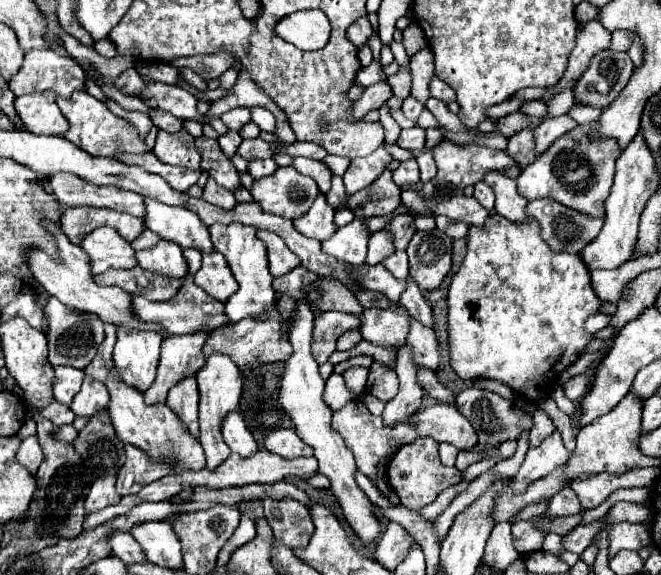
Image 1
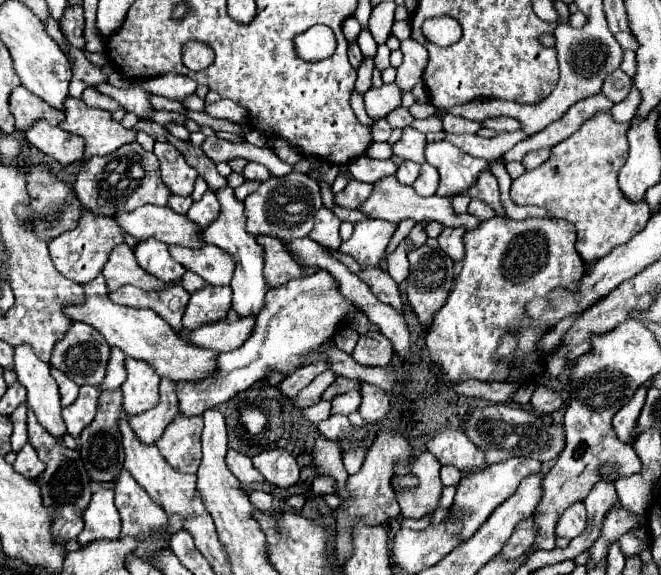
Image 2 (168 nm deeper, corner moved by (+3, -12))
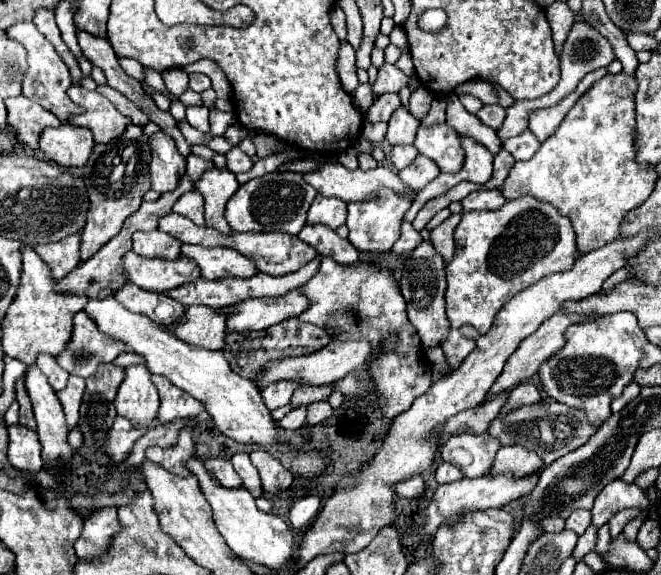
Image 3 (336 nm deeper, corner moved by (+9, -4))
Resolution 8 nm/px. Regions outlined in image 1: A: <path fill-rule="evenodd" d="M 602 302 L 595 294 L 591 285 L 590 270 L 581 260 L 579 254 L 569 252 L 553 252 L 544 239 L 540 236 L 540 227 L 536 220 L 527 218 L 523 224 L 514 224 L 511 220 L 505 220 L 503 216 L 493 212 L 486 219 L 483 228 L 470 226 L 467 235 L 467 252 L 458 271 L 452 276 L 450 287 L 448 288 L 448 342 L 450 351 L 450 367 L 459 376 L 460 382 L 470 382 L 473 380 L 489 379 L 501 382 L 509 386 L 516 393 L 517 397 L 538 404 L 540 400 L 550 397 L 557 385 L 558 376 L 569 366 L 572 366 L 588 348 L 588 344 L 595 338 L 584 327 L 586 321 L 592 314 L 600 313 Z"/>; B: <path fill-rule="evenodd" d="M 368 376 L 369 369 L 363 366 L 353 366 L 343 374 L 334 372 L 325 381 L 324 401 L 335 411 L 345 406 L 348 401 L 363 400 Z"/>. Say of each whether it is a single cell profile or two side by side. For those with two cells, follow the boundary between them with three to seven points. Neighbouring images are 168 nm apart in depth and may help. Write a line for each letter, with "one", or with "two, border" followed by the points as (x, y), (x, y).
A: one
B: two, border (343, 374), (345, 383), (355, 393), (364, 393)

